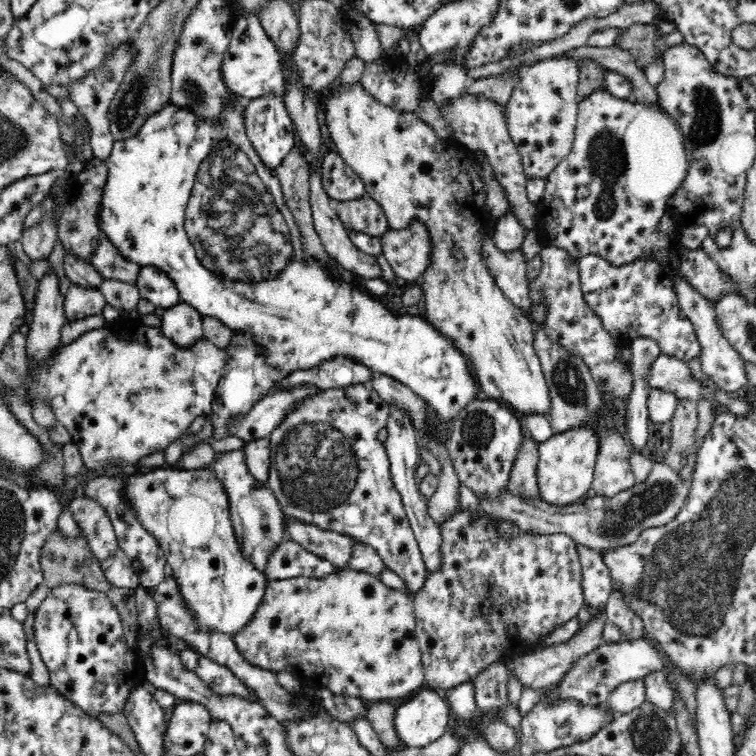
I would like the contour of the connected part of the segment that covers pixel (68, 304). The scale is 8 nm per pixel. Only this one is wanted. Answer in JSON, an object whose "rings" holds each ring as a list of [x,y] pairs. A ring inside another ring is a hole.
{"rings":[[[72,285],[63,303],[65,319],[67,322],[74,322],[74,320],[82,320],[86,316],[101,314],[102,307],[107,302],[100,290],[88,290]]]}

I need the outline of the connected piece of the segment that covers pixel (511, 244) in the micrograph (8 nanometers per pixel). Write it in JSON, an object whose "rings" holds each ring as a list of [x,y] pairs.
{"rings":[[[508,211],[499,218],[493,242],[503,252],[519,250],[529,232],[539,233],[540,225],[536,226],[534,230],[529,230],[514,214]]]}

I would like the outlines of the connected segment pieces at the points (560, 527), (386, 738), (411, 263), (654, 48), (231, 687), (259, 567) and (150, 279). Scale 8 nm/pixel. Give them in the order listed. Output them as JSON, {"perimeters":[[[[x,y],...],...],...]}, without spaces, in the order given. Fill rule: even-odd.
{"perimeters":[[[[655,462],[646,482],[637,483],[632,489],[614,496],[588,495],[581,502],[571,505],[554,505],[544,500],[520,500],[508,490],[502,494],[500,502],[479,498],[482,508],[492,518],[502,517],[512,521],[524,532],[530,529],[539,534],[567,534],[576,543],[583,544],[598,552],[633,543],[647,528],[668,524],[680,512],[686,496],[690,494],[692,479],[684,479],[668,463]]],[[[376,702],[366,710],[366,719],[370,722],[372,729],[378,734],[380,741],[388,748],[404,745],[398,741],[394,731],[394,714],[396,709],[387,702]]],[[[417,223],[410,229],[388,229],[380,237],[382,254],[398,278],[407,284],[420,280],[430,264],[430,239],[426,227]]],[[[656,23],[632,24],[624,29],[618,46],[627,50],[632,55],[636,66],[643,70],[656,55],[662,55],[666,50],[663,34],[661,36],[657,34]]],[[[200,657],[195,672],[218,696],[236,694],[249,700],[255,700],[255,702],[258,700],[228,668],[212,662],[209,658]]],[[[242,448],[217,454],[209,468],[218,475],[228,494],[234,534],[242,556],[258,572],[261,572],[265,576],[265,580],[269,582],[268,571],[266,571],[268,560],[282,542],[290,539],[286,530],[288,528],[288,523],[286,523],[288,518],[285,516],[273,491],[249,473]]],[[[140,265],[140,274],[136,278],[135,286],[141,298],[149,300],[160,309],[168,308],[181,300],[168,274],[154,265]]]]}

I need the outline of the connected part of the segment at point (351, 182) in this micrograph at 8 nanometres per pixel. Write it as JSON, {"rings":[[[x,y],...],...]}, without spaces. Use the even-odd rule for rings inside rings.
{"rings":[[[337,151],[324,157],[320,174],[324,190],[332,200],[358,201],[366,196],[362,181]]]}

